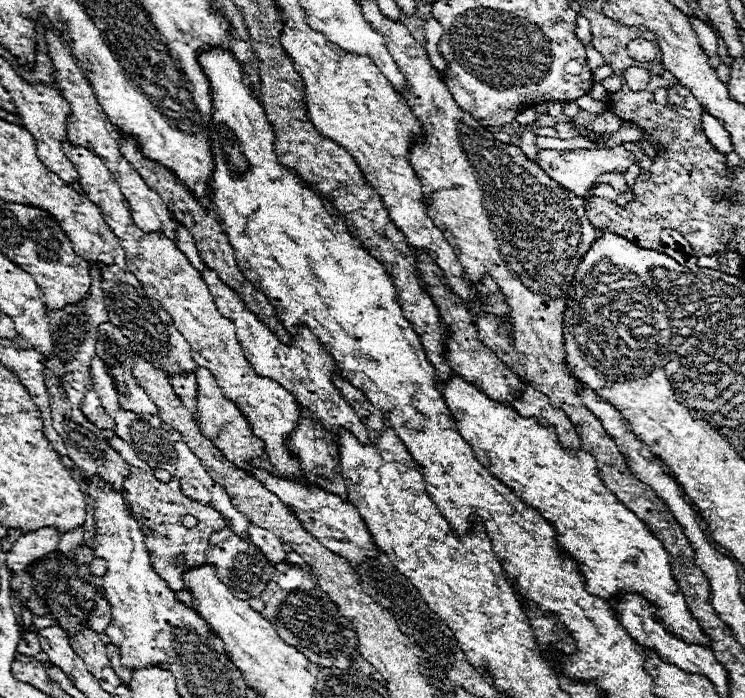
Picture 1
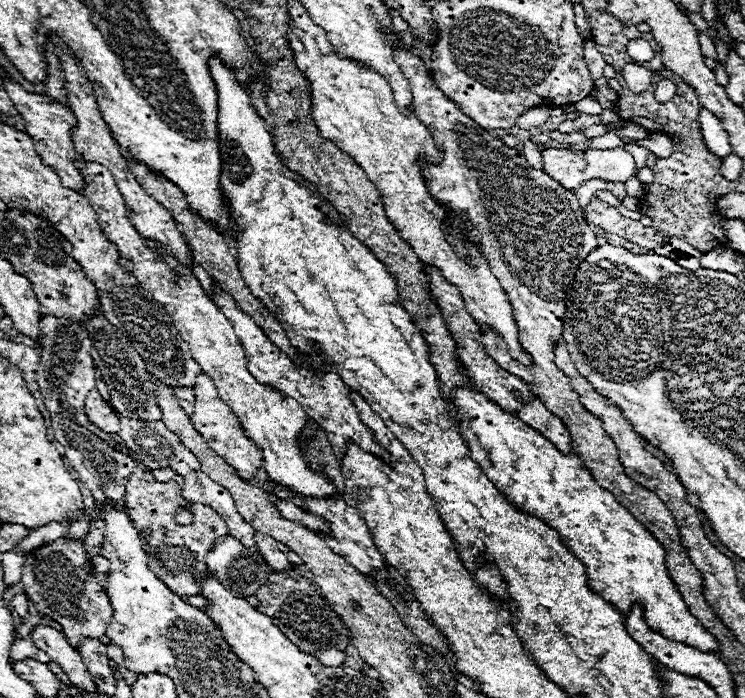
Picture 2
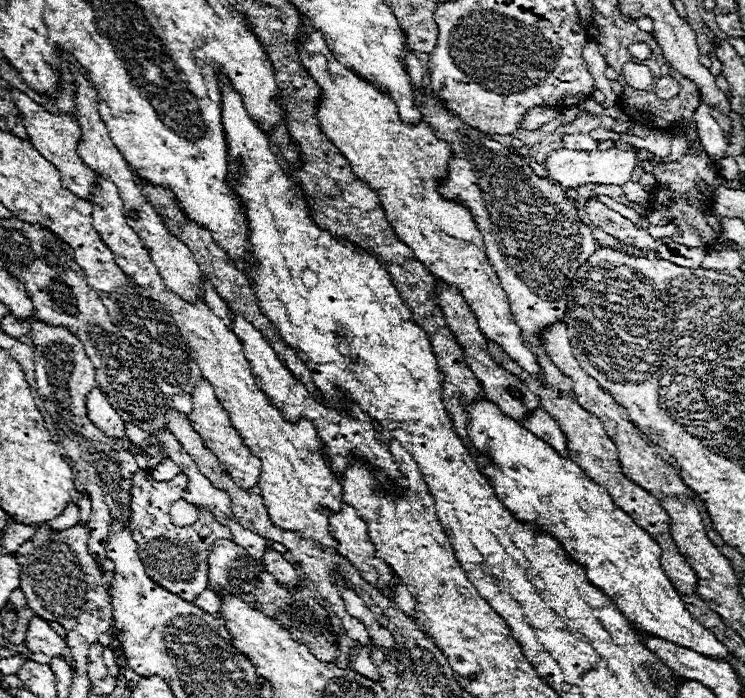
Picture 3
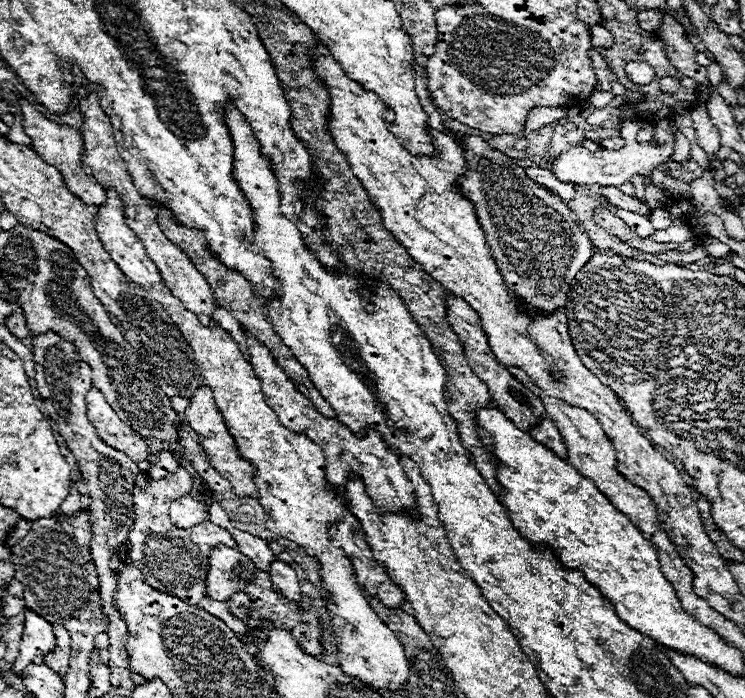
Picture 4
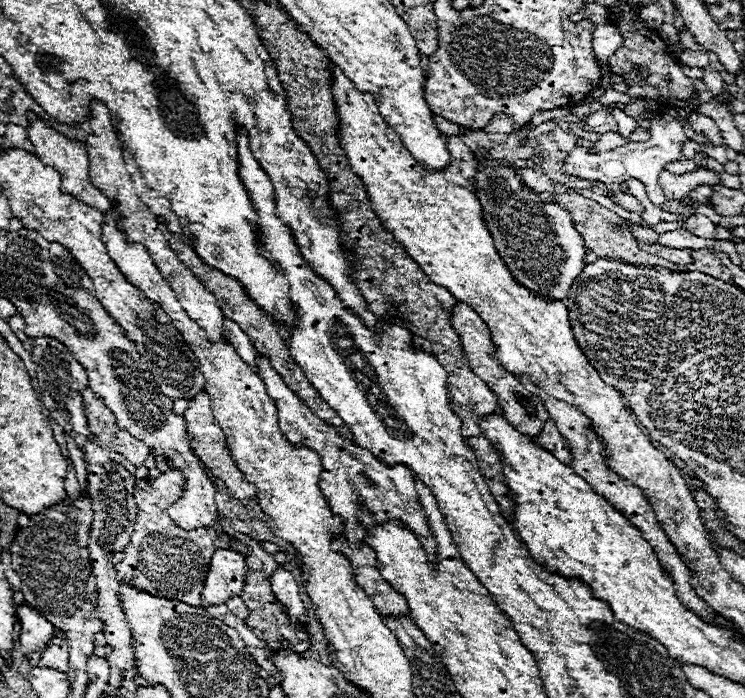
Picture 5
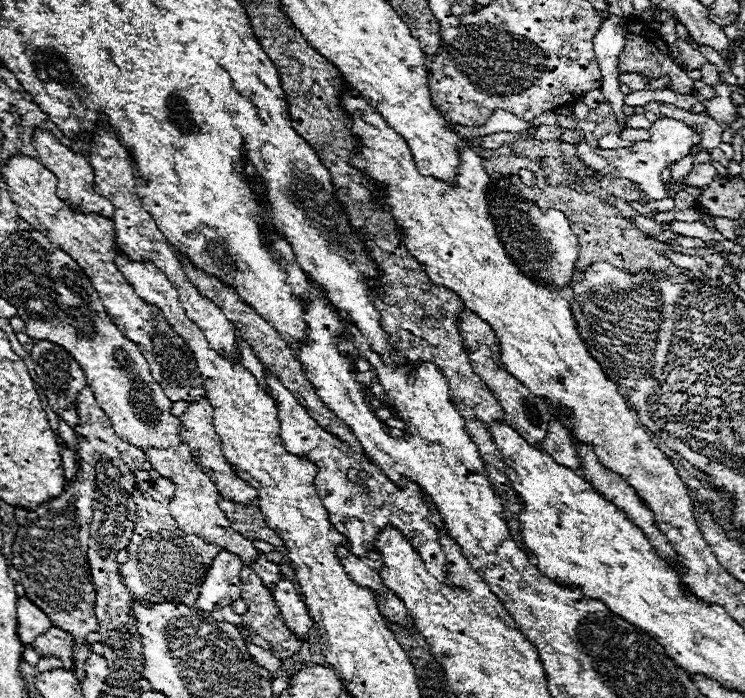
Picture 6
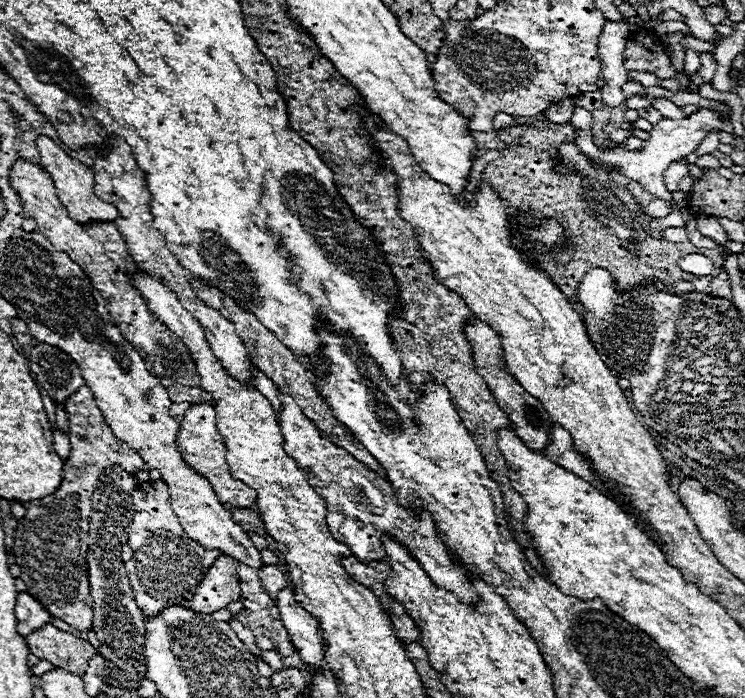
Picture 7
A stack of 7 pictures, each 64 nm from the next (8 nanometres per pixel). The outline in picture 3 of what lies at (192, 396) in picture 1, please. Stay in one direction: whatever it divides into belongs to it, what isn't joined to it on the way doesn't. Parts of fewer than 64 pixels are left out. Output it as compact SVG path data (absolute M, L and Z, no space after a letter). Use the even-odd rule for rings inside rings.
M176 394L170 398L172 408L176 408L178 412L190 414L192 412L192 394Z

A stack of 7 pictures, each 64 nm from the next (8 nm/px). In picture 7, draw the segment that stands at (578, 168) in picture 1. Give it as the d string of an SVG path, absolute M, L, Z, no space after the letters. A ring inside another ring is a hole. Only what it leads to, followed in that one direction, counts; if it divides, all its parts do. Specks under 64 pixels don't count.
M580 106L574 108L574 114L572 114L572 120L574 128L580 128L580 138L576 140L576 146L580 148L580 152L594 164L598 166L606 166L610 170L616 170L624 176L628 176L630 180L642 184L644 190L648 190L654 198L662 198L662 200L672 200L672 192L666 190L664 186L664 172L666 168L676 162L676 160L682 160L684 156L688 156L690 152L694 152L700 142L706 138L706 134L714 128L722 128L722 118L712 112L712 110L698 110L696 114L688 116L688 118L682 118L682 120L670 120L670 118L662 118L658 124L654 124L654 128L650 130L650 138L642 144L640 150L600 150L594 146L592 142L592 134L590 134L590 126L592 126L592 114Z

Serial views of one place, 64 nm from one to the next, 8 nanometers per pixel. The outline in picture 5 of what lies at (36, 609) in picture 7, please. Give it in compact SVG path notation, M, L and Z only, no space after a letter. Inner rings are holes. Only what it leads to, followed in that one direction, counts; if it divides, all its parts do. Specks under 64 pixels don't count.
M20 606L18 608L18 616L22 622L22 630L20 630L20 650L28 656L32 652L44 652L52 640L54 634L54 626L34 608L30 606Z

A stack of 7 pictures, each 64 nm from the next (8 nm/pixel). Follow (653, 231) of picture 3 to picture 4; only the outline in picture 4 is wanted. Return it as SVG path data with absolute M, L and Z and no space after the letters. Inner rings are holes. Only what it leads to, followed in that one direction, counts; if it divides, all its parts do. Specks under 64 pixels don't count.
M674 218L666 230L654 230L650 238L654 242L686 242L690 238L690 228L680 218Z

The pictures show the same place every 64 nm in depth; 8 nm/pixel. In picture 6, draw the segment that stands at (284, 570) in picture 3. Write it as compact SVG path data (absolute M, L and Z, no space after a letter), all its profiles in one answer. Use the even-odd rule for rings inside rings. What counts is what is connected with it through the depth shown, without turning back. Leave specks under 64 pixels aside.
M282 576L272 590L272 596L282 612L284 624L290 630L294 630L302 640L306 640L308 630L312 628L312 618L308 614L306 604L300 600L300 592L298 592L296 584L290 578Z

